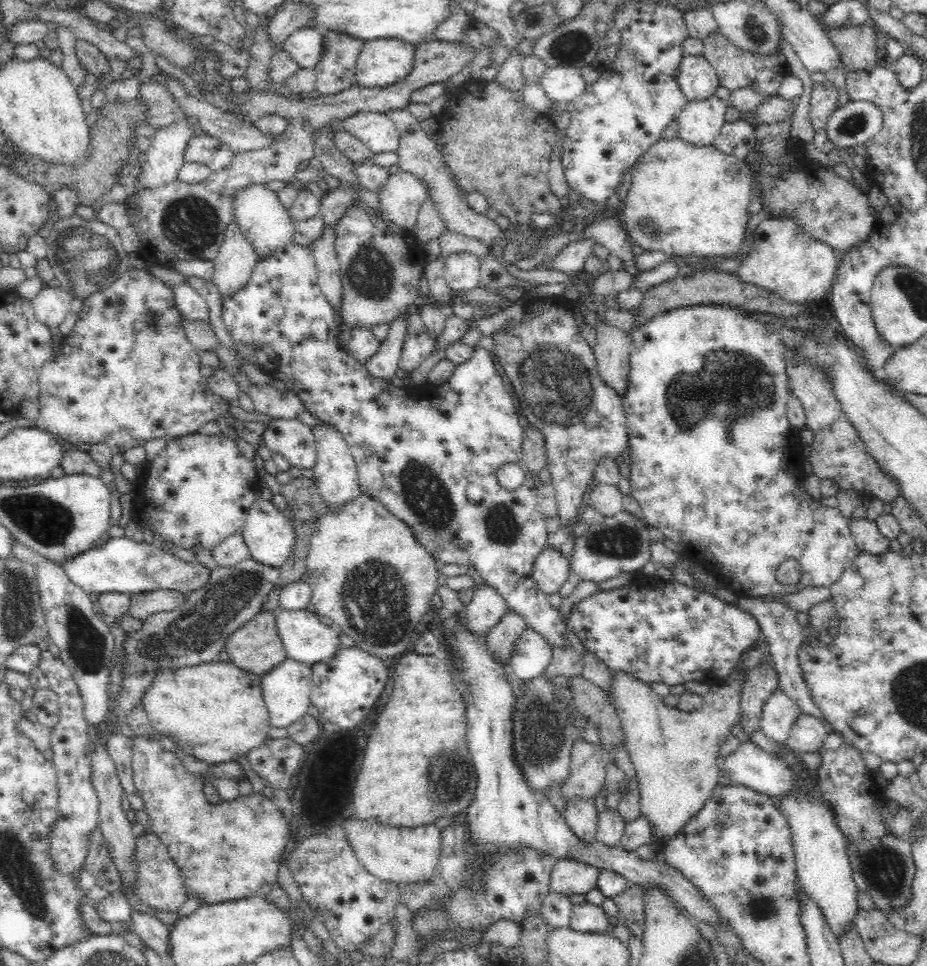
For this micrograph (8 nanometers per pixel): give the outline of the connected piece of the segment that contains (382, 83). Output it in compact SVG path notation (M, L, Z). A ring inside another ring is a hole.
M398 38L364 41L355 67L357 85L385 88L404 79L414 67L415 46Z

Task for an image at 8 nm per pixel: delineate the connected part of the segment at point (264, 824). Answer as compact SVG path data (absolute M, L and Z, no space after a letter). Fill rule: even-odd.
M136 736L131 738L132 752L131 752L131 766L133 767L133 781L135 784L136 794L140 796L144 803L143 810L149 816L148 831L154 833L162 841L162 844L166 846L172 860L174 860L175 866L179 868L183 884L187 895L190 899L199 898L200 904L216 904L226 902L229 900L240 900L254 896L258 894L258 890L263 884L276 885L278 880L278 867L280 866L280 857L284 851L290 848L290 826L286 823L286 817L282 815L282 811L277 807L277 804L270 798L262 793L252 792L250 796L241 796L235 800L219 801L217 803L211 803L206 799L206 791L203 787L203 779L198 775L192 775L186 770L186 767L182 765L180 758L177 758L172 751L167 751L160 744L160 741L146 736Z

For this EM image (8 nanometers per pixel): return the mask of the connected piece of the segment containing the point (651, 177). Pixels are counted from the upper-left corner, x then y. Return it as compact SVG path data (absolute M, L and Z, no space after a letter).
M677 137L677 138L671 138L671 139L660 139L658 142L652 144L650 148L644 152L644 154L639 158L638 160L638 166L636 166L636 170L634 170L634 174L632 174L632 185L629 187L628 193L626 194L625 198L625 203L620 207L620 211L618 213L619 215L619 221L621 222L621 225L625 228L625 231L627 232L627 236L630 238L632 243L634 245L637 245L638 247L641 247L642 250L659 250L660 252L663 252L664 254L672 254L675 256L700 256L700 257L709 257L709 256L733 256L733 255L738 255L743 252L745 249L745 246L747 242L744 240L746 238L745 235L745 228L746 224L748 222L748 219L750 218L747 214L747 208L748 208L748 203L750 202L750 199L752 198L752 176L750 176L750 170L748 167L747 162L745 159L741 158L736 158L732 155L724 154L722 151L718 150L717 148L714 148L714 145L708 145L708 146L698 146L690 143L686 143L685 140L682 140L682 138Z

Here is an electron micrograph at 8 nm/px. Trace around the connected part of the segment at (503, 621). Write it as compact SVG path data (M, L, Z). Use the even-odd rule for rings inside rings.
M508 610L500 618L498 624L484 637L490 655L504 666L509 664L518 637L522 636L527 627L522 616L512 610Z

